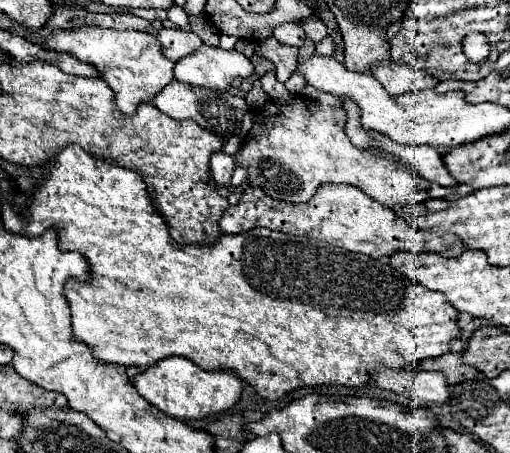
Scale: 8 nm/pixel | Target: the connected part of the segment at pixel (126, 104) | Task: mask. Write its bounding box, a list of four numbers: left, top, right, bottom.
[32,26,174,116]

